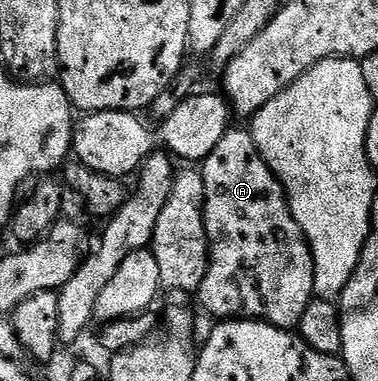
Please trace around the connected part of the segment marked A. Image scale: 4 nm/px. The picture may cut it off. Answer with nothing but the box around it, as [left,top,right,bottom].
[198,128,316,330]

